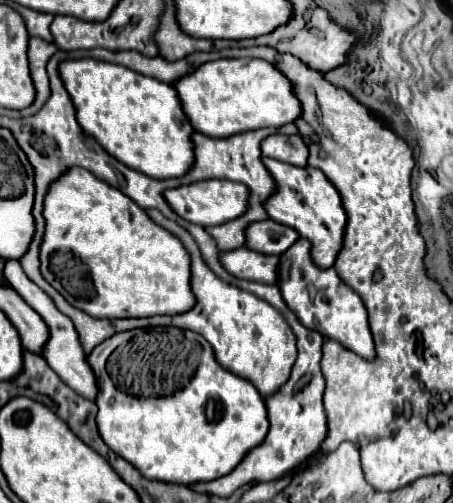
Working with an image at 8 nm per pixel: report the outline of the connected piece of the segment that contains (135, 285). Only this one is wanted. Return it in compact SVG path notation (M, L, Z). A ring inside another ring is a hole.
M85 168L67 170L51 186L43 216L47 220L45 240L41 244L41 274L67 298L67 302L93 318L143 318L175 316L193 310L191 258L177 236L155 224L143 208L111 184L99 180Z

